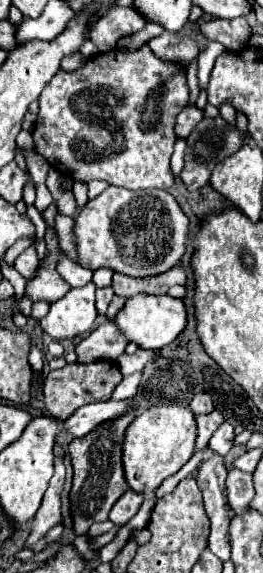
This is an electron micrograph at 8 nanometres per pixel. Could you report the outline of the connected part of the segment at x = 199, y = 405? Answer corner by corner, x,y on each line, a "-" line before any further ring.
199,393
191,399
189,403
189,409
195,413
195,415
207,415
213,411
213,401
209,397
209,393

